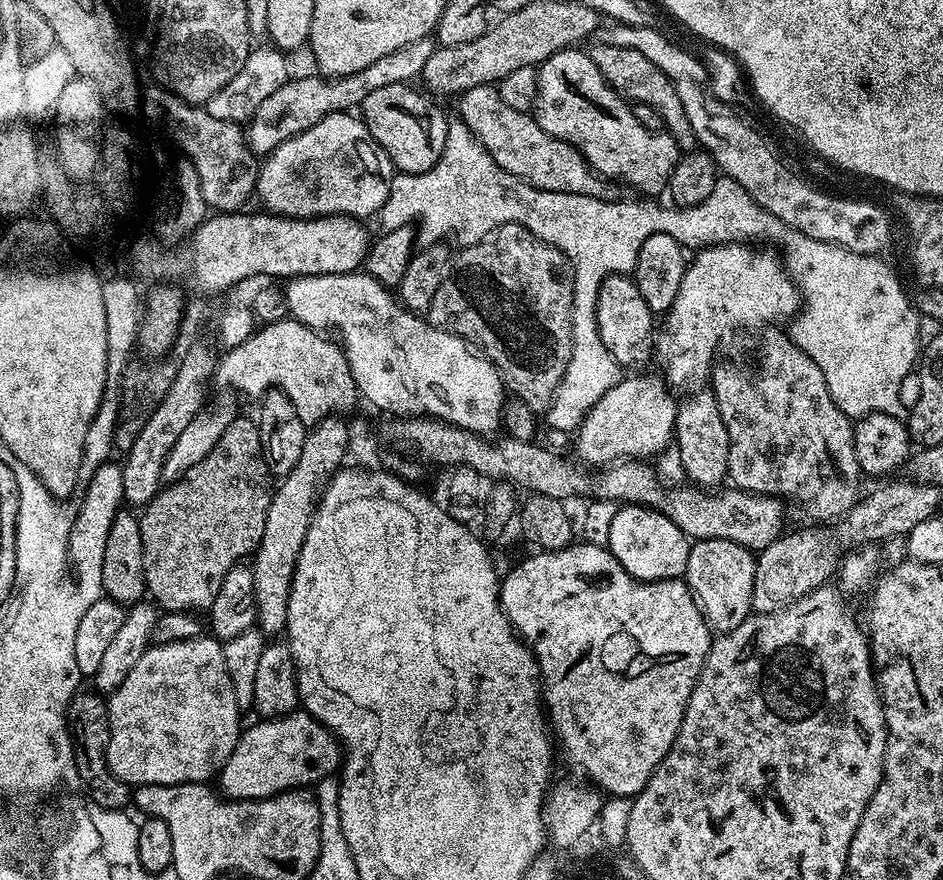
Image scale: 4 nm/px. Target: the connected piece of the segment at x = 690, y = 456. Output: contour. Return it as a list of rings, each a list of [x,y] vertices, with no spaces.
[[[711,390],[696,392],[685,404],[681,403],[677,407],[674,446],[680,450],[678,463],[685,467],[687,479],[693,485],[705,490],[716,490],[729,479],[730,438],[726,434],[726,422],[722,422],[722,414],[718,410],[716,396]]]

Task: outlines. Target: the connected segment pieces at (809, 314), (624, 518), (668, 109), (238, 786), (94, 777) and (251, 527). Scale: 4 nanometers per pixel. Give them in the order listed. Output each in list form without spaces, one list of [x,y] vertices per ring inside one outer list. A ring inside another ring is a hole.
[[[452,118],[448,121],[448,133],[446,134],[446,146],[442,150],[442,158],[438,158],[438,162],[430,170],[426,170],[422,174],[414,174],[413,176],[404,174],[399,178],[393,179],[390,186],[390,194],[386,198],[386,202],[381,206],[378,213],[378,221],[380,220],[381,229],[384,232],[390,230],[398,230],[415,225],[415,220],[420,223],[418,227],[418,236],[424,242],[444,242],[453,236],[460,243],[460,246],[469,244],[477,244],[482,239],[492,235],[496,229],[504,224],[523,224],[531,228],[535,236],[539,236],[550,246],[557,248],[562,252],[569,264],[572,265],[574,273],[574,291],[572,293],[572,353],[570,354],[570,362],[566,366],[566,374],[564,380],[558,386],[556,396],[552,400],[552,405],[548,407],[547,412],[543,413],[542,420],[549,424],[556,432],[575,433],[579,429],[580,424],[586,418],[586,414],[590,414],[590,410],[598,402],[598,398],[602,398],[602,394],[606,394],[606,390],[614,390],[614,386],[618,386],[618,382],[622,378],[622,369],[619,362],[614,358],[614,354],[610,354],[610,350],[606,350],[606,342],[602,342],[602,334],[598,334],[598,294],[602,290],[602,284],[608,276],[623,276],[625,274],[635,273],[636,263],[638,262],[638,250],[642,250],[642,242],[646,242],[646,238],[650,238],[650,234],[658,234],[665,232],[670,234],[679,244],[683,244],[685,249],[699,250],[707,248],[713,244],[743,244],[745,242],[772,242],[768,240],[780,240],[784,236],[784,252],[782,251],[782,259],[787,267],[788,275],[800,290],[802,297],[802,307],[798,315],[791,321],[790,335],[796,341],[796,345],[806,354],[810,354],[810,358],[814,358],[814,362],[818,362],[818,370],[822,370],[822,374],[826,374],[826,386],[830,390],[830,398],[834,398],[834,402],[840,407],[841,412],[845,412],[850,418],[859,418],[861,416],[869,416],[875,412],[882,414],[890,414],[891,416],[903,417],[906,409],[902,404],[899,390],[902,387],[902,380],[910,375],[917,367],[918,357],[922,351],[922,339],[920,340],[920,322],[921,317],[918,315],[917,309],[913,307],[913,301],[910,299],[909,293],[904,293],[904,288],[900,285],[900,280],[883,264],[883,259],[875,256],[863,256],[861,252],[851,252],[848,248],[843,248],[837,244],[827,244],[821,240],[815,240],[809,236],[803,236],[801,232],[786,231],[784,223],[778,218],[774,218],[774,214],[770,214],[758,202],[754,202],[754,198],[750,198],[750,194],[746,194],[746,190],[742,190],[742,186],[738,186],[738,182],[734,182],[734,178],[721,175],[716,181],[714,190],[710,190],[710,198],[706,198],[704,204],[699,204],[697,208],[678,208],[669,206],[667,203],[656,204],[655,199],[644,198],[641,204],[628,204],[624,200],[599,200],[598,198],[590,198],[582,194],[566,194],[565,192],[547,192],[541,188],[535,189],[534,195],[536,200],[524,200],[524,195],[530,192],[529,185],[523,180],[518,179],[514,174],[510,174],[506,170],[502,170],[502,166],[498,166],[498,162],[494,162],[494,158],[490,158],[490,154],[481,146],[480,139],[470,131],[464,124],[464,121],[459,118]]]
[[[628,504],[619,507],[606,547],[635,580],[651,581],[683,577],[692,544],[682,529],[663,512],[651,507]]]
[[[597,42],[593,48],[587,49],[589,58],[598,66],[602,78],[615,92],[619,92],[625,100],[633,105],[645,104],[658,114],[662,114],[664,128],[668,135],[676,139],[676,146],[681,150],[692,150],[697,147],[698,141],[694,130],[690,126],[690,118],[686,118],[686,110],[682,110],[682,102],[676,93],[676,85],[672,83],[670,77],[662,74],[646,54],[638,54],[638,50],[633,48],[623,48],[622,46],[610,46],[603,42]]]
[[[297,710],[285,716],[257,721],[241,731],[240,741],[218,773],[219,791],[227,799],[264,800],[282,792],[304,790],[319,784],[341,767],[340,741],[308,712]]]
[[[95,690],[77,691],[68,703],[68,727],[72,733],[72,749],[76,755],[76,769],[80,775],[83,791],[97,808],[119,813],[130,804],[129,785],[123,784],[108,769],[108,743],[110,742],[110,722],[108,721],[108,701]]]
[[[244,414],[237,415],[230,426],[226,426],[222,438],[218,438],[214,450],[185,476],[161,487],[159,494],[139,513],[147,595],[165,613],[200,614],[203,608],[204,611],[211,609],[226,574],[230,574],[236,564],[247,561],[260,544],[273,491],[274,480],[264,457],[259,423],[255,419],[247,420]]]

